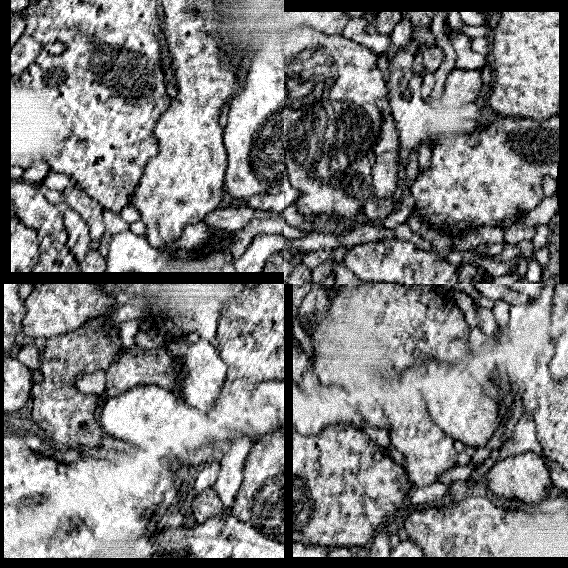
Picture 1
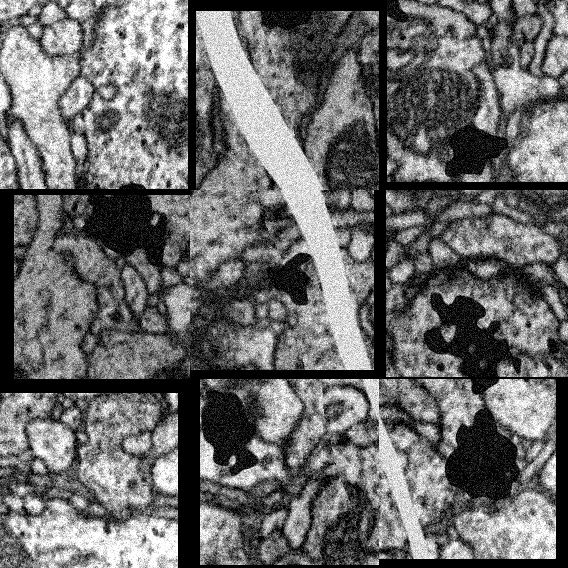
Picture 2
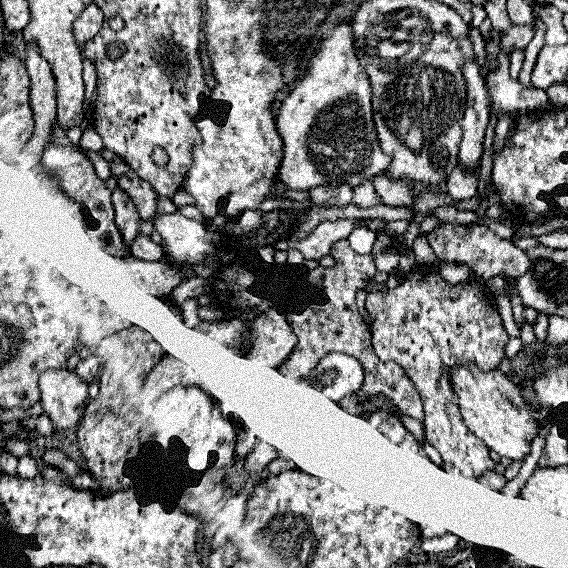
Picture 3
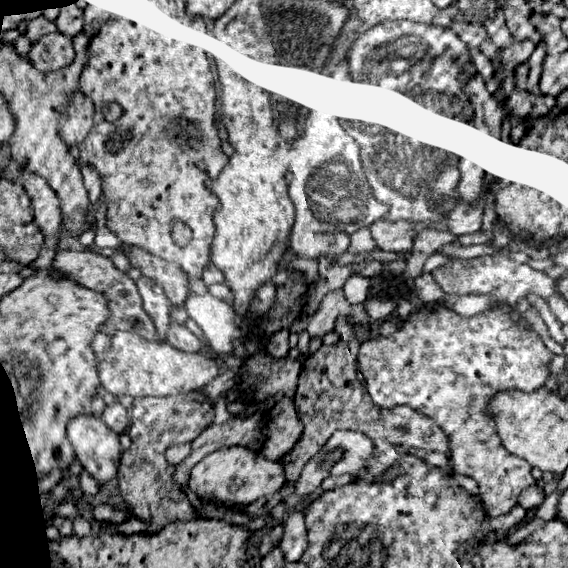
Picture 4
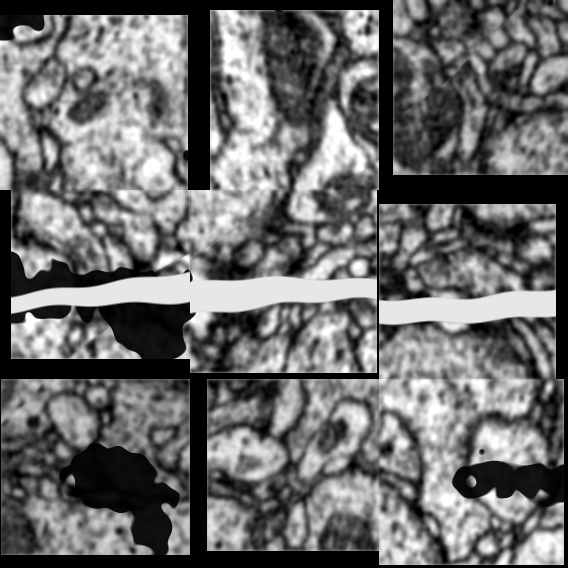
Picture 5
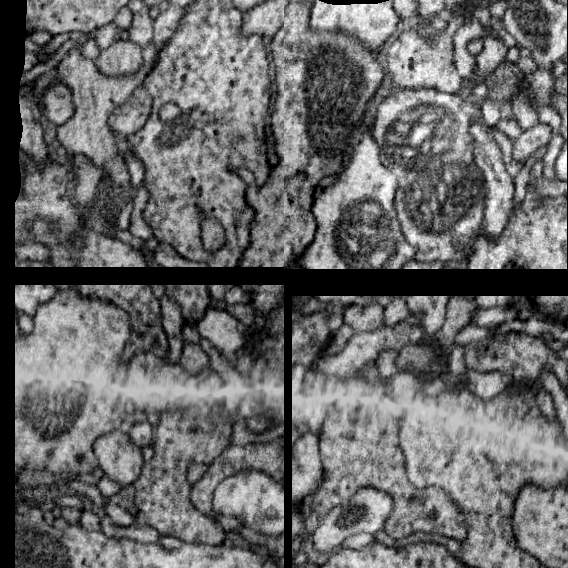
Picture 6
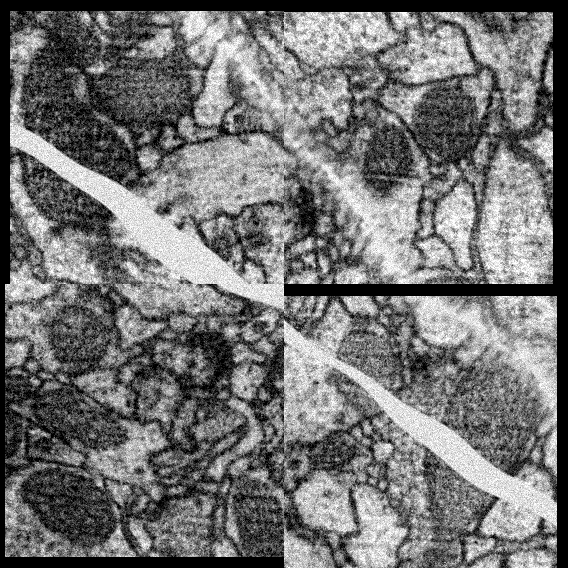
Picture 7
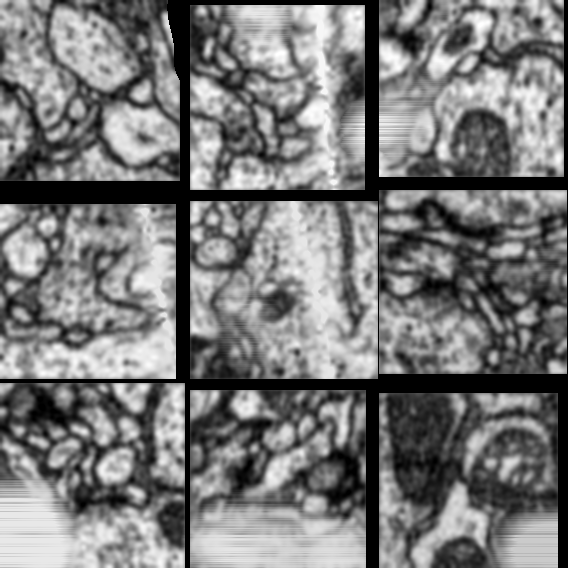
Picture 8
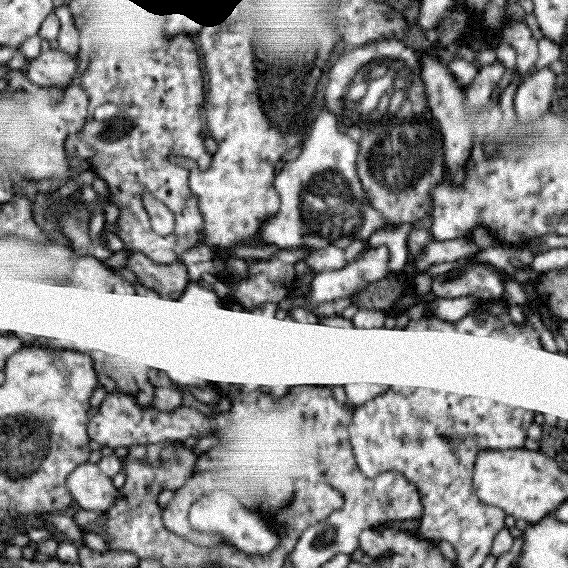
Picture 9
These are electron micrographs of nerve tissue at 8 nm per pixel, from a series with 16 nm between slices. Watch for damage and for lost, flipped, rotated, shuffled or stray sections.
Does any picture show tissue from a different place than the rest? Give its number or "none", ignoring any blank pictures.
7

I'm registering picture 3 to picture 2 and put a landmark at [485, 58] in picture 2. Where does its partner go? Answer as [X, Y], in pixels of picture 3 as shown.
[477, 60]

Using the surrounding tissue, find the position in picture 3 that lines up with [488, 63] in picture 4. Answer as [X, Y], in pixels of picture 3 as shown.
[484, 47]

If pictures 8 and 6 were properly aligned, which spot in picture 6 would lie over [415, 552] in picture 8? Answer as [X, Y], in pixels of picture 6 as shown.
[319, 207]

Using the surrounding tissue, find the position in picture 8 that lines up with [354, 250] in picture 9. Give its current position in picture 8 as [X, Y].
[305, 424]

